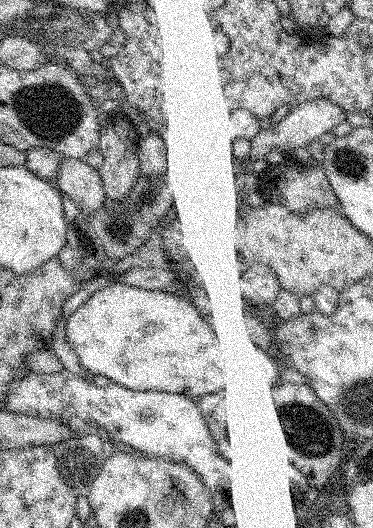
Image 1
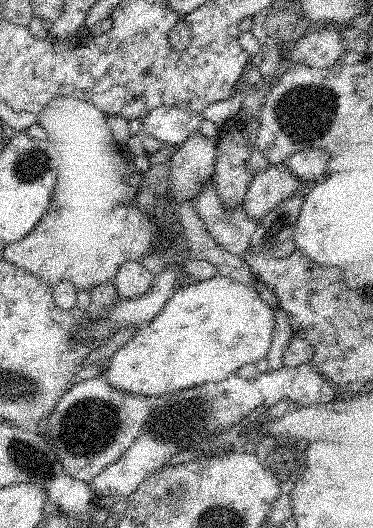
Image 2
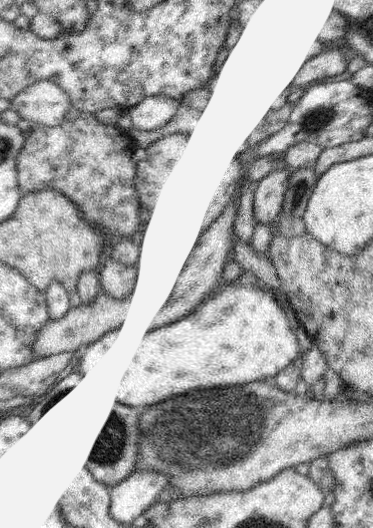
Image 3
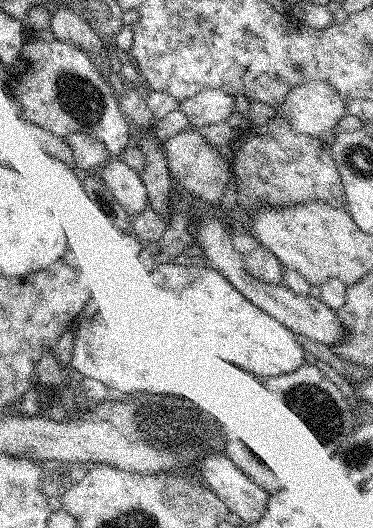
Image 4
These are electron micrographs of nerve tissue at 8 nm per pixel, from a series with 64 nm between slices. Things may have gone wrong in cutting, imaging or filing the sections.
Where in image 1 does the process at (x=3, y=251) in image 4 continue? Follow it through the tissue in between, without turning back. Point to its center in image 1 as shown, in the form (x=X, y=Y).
(x=24, y=219)

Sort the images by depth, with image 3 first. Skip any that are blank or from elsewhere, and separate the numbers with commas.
3, 4, 2, 1

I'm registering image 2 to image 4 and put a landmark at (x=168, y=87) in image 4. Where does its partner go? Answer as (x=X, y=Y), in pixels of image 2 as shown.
(x=210, y=96)

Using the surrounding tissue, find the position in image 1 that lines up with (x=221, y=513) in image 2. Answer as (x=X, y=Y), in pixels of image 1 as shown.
(x=133, y=515)

